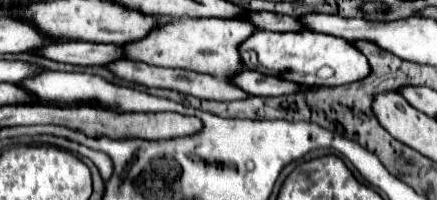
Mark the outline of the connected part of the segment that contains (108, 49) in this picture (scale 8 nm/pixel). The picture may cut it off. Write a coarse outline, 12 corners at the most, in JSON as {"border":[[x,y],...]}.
{"border":[[57,41],[37,55],[73,65],[125,59],[121,45]]}

